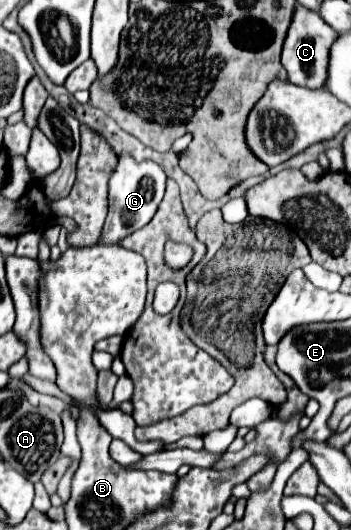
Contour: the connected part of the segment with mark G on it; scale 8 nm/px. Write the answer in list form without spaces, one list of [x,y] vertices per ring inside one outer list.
[[[117,153],[117,167],[109,179],[109,215],[99,245],[117,245],[121,239],[147,225],[163,199],[165,179],[163,169],[155,161],[145,159],[137,163],[129,153]]]

